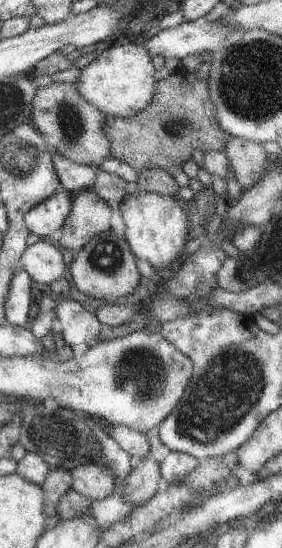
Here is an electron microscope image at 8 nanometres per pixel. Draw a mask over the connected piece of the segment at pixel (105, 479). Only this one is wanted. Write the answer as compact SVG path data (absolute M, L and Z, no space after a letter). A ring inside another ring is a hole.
M78 465L69 470L72 476L70 489L92 501L115 494L115 477L101 465Z

